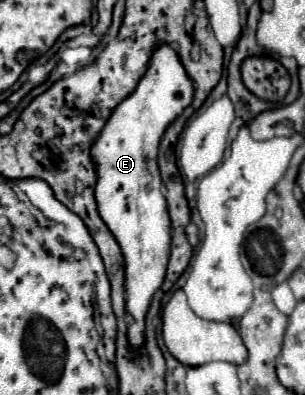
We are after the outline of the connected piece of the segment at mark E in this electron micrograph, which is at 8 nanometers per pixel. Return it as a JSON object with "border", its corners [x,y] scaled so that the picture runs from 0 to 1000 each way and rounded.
{"border":[[[531,114],[505,129],[492,170],[446,230],[374,276],[302,367],[302,397],[321,418],[321,463],[308,484],[321,534],[413,656],[413,787],[446,808],[446,818],[420,828],[433,878],[459,878],[472,863],[472,803],[498,747],[538,711],[557,651],[557,549],[511,387],[544,322],[630,261],[630,241],[636,215],[577,129],[557,114]]]}

